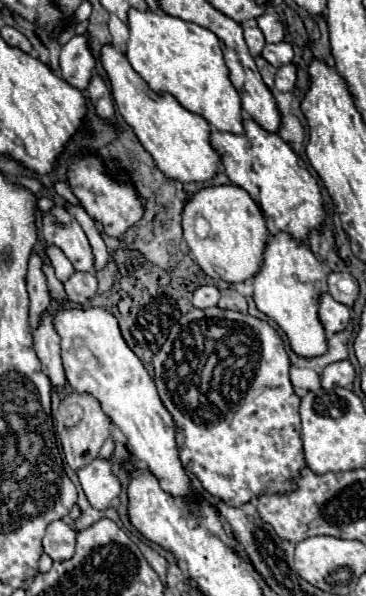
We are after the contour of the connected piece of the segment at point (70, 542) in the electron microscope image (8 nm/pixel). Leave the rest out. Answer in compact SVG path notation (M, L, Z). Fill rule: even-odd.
M54 520L48 524L46 534L42 538L44 552L52 560L66 560L74 554L74 544L76 544L76 530L64 524L62 520Z

